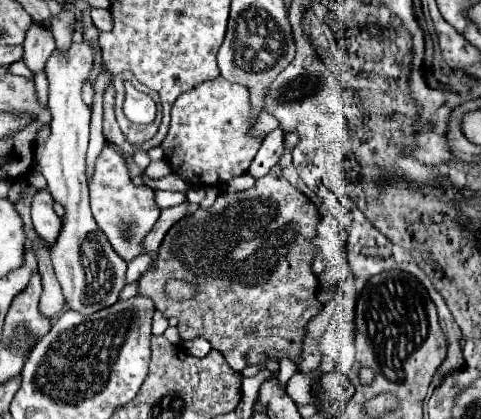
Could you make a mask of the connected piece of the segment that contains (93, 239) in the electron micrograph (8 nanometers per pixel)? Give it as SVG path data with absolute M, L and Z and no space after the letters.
M88 41L72 43L64 53L56 49L44 65L48 77L48 105L52 111L50 137L36 147L36 165L48 181L48 191L54 201L64 207L62 233L50 247L52 267L62 285L62 293L68 309L82 315L92 315L118 301L120 291L126 285L126 261L114 253L106 235L98 229L90 203L86 183L86 149L88 149L88 125L90 109L82 101L82 85L90 81L94 63L94 47Z

